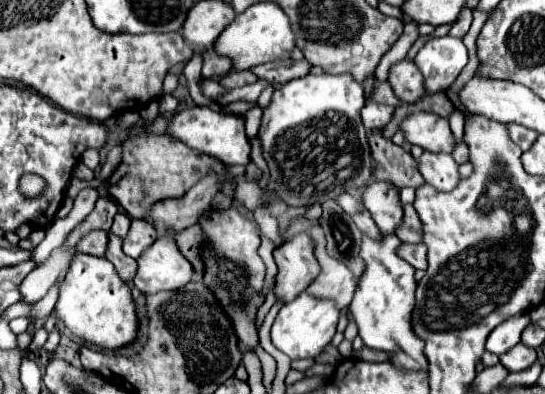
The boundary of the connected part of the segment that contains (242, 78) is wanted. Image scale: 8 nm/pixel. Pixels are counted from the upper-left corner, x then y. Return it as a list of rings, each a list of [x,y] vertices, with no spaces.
[[[231,70],[229,74],[225,74],[219,80],[219,84],[223,88],[227,88],[227,90],[233,90],[233,88],[239,88],[239,86],[245,86],[245,84],[253,84],[253,82],[257,82],[255,74],[251,74],[251,72],[235,72],[235,70]]]

